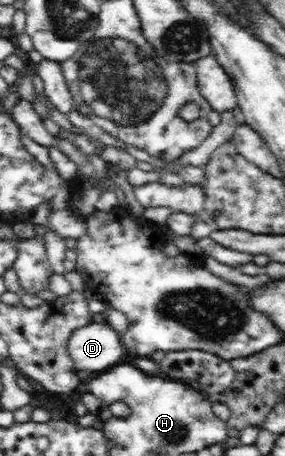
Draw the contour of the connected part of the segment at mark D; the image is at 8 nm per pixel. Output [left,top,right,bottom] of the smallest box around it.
[67,323,123,372]

